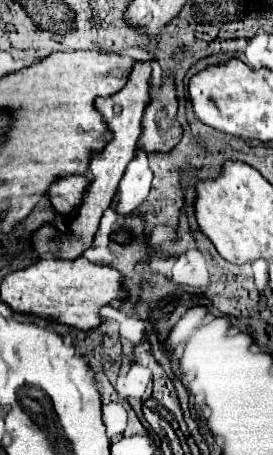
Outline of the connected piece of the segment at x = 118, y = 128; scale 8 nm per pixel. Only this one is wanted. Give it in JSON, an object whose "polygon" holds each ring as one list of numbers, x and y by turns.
{"polygon":[[151,59,135,61,135,65,131,69,131,75,129,75,129,81,121,91,117,91,115,95,111,95,107,99,103,99,103,97,95,99,95,109,103,115,103,121,107,123,107,129,111,131,113,137,101,151,91,153,91,159,89,159,91,185,87,187,87,191,83,195,83,201,75,211,75,217,65,219,67,233,59,231,53,223,45,223,33,233,31,247,33,247,33,251,37,255,51,253,57,259,77,259,91,245,93,235,95,235,95,231,99,227,99,219,101,219,103,211,111,205,111,199,113,199,113,195,117,191,117,185,119,185,119,181,123,177,123,171,129,165,129,161,133,159,133,153,137,149,137,141,139,141,139,135,141,135,143,111,145,111,145,107,149,105,149,99,151,99,151,95,149,95,149,91,151,91,151,85,149,85,151,63,153,63]]}

